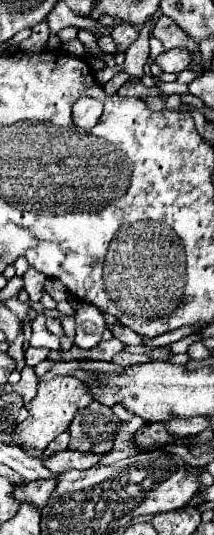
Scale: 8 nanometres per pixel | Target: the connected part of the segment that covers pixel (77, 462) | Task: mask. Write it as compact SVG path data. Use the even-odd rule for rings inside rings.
M63 450L59 454L53 454L51 458L43 458L43 454L33 454L33 456L41 458L45 462L45 466L55 474L61 474L61 472L67 472L73 468L87 470L87 468L95 466L101 458L97 454L79 454L77 450Z

